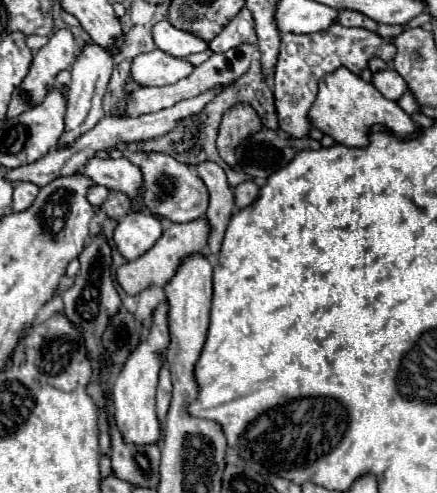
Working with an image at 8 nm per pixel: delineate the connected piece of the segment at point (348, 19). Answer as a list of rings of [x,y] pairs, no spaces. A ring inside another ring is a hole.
[[[341,9],[337,15],[337,23],[345,25],[345,27],[363,27],[369,31],[377,31],[377,23],[373,19],[369,19],[367,15],[363,15],[359,11],[351,11],[351,9]]]

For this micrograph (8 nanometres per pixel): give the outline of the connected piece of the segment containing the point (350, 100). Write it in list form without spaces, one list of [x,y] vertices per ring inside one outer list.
[[[339,67],[335,73],[319,81],[319,93],[309,111],[309,119],[325,135],[331,135],[337,143],[347,147],[369,145],[369,131],[373,125],[383,125],[401,141],[419,137],[421,133],[421,127],[395,101],[385,99],[371,83],[363,81],[359,75],[353,75],[345,67]]]

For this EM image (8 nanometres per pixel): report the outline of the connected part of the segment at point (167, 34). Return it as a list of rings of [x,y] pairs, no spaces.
[[[167,19],[155,23],[153,41],[155,41],[157,49],[161,49],[173,57],[187,57],[191,53],[199,53],[199,51],[207,49],[207,43],[203,39],[197,39],[195,35],[175,29]]]

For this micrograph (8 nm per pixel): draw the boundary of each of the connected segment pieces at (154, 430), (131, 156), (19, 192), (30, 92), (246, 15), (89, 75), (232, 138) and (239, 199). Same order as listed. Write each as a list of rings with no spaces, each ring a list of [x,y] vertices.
[[[167,303],[155,309],[149,337],[143,343],[139,343],[137,351],[133,351],[133,355],[125,361],[113,383],[113,407],[115,407],[113,415],[125,443],[153,445],[159,443],[161,439],[161,423],[155,413],[155,389],[157,389],[157,371],[161,369],[161,363],[157,363],[157,351],[165,351],[165,339],[169,339],[165,311]]]
[[[135,151],[123,153],[133,165],[137,165],[143,173],[143,187],[137,197],[129,197],[121,191],[109,191],[109,197],[99,207],[109,219],[119,219],[131,211],[149,211],[161,219],[173,221],[173,223],[187,223],[193,219],[199,219],[205,215],[209,205],[209,193],[205,183],[199,179],[195,169],[191,165],[185,165],[177,161],[175,157],[167,153],[153,153],[153,151]]]
[[[21,181],[13,191],[13,211],[25,211],[37,197],[37,191],[39,191],[37,185]]]
[[[59,29],[49,37],[49,43],[37,51],[31,69],[19,89],[13,91],[7,119],[25,113],[45,99],[45,91],[55,85],[55,77],[61,69],[67,69],[75,59],[77,47],[69,29]]]
[[[243,7],[233,21],[213,39],[209,41],[209,49],[213,53],[225,53],[233,47],[239,47],[243,43],[251,43],[257,45],[257,35],[255,35],[255,21],[251,17],[251,11],[247,7]]]
[[[85,45],[83,47],[83,51],[79,53],[77,63],[75,63],[75,67],[71,71],[69,107],[67,107],[67,115],[65,115],[65,131],[63,131],[57,147],[73,145],[77,141],[77,137],[87,133],[91,127],[95,127],[105,117],[105,111],[101,107],[101,99],[105,95],[111,71],[113,71],[113,57],[109,55],[109,51],[105,51],[103,47],[97,47],[97,45]]]
[[[237,103],[235,107],[227,109],[221,125],[219,125],[219,135],[217,135],[217,151],[221,159],[229,167],[237,167],[237,157],[235,149],[251,135],[259,133],[263,129],[261,117],[257,111],[247,105],[247,103]]]
[[[245,181],[245,183],[237,185],[235,187],[235,207],[243,209],[243,207],[251,205],[253,199],[257,197],[257,193],[259,193],[259,187],[253,181]]]

